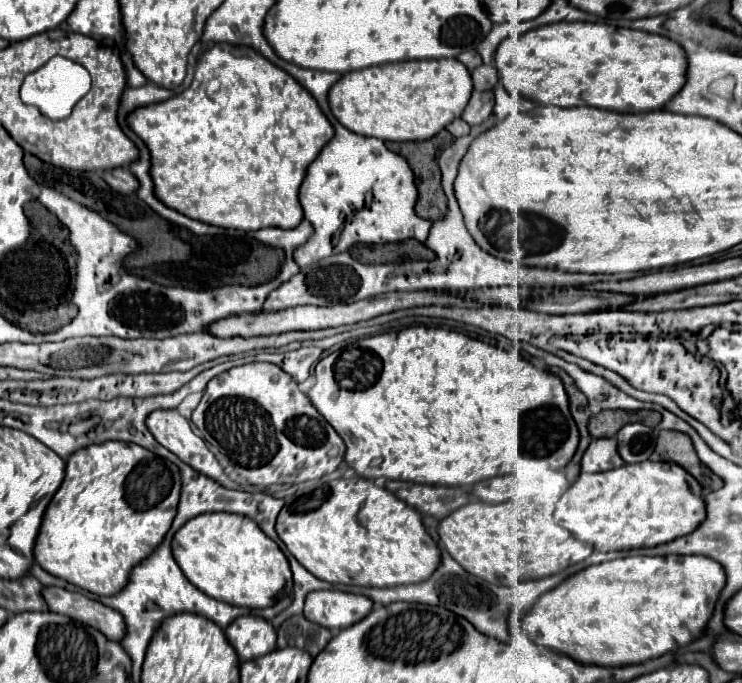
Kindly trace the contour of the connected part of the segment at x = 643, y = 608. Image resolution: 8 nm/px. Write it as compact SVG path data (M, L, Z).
M631 556L631 558L611 560L611 562L603 562L597 566L589 566L585 570L569 576L567 580L563 580L553 590L539 596L539 600L531 606L531 610L523 618L523 630L527 632L527 636L533 644L555 650L555 652L569 656L569 658L575 658L575 662L579 662L579 664L597 664L597 666L641 664L641 662L651 660L651 658L659 658L659 656L663 656L663 654L667 654L679 646L687 646L689 642L699 638L701 630L705 630L705 626L709 622L709 614L713 614L715 600L717 600L717 594L721 592L721 586L725 586L725 574L721 570L721 564L717 564L709 558L701 558L701 556Z

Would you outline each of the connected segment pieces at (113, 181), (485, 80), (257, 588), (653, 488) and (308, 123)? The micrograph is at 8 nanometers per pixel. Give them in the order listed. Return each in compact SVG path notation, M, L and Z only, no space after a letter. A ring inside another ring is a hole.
M119 166L119 168L111 168L111 170L105 170L101 174L101 178L105 178L105 182L115 190L115 192L121 192L121 194L131 194L139 188L139 182L137 178L129 172L127 166Z
M479 66L471 72L471 78L473 78L473 88L483 92L483 90L493 90L495 84L499 82L499 74L495 70L495 66Z
M205 512L185 522L171 540L173 558L187 580L211 598L233 606L267 608L279 592L289 594L291 568L279 546L247 516Z
M643 462L625 464L611 472L599 474L579 474L579 478L569 486L569 490L559 498L555 508L555 520L565 530L569 530L581 542L591 544L599 552L631 550L643 546L657 546L671 542L683 534L689 534L705 518L705 506L701 498L701 486L677 464L667 462Z
M213 44L211 48L207 48L199 58L197 58L197 66L195 66L195 76L193 82L187 90L183 90L181 94L157 102L157 104L149 104L149 106L139 106L137 110L133 110L127 116L127 126L147 144L149 154L151 154L151 178L153 178L153 192L155 196L167 206L173 208L177 212L181 212L187 218L205 222L209 226L219 226L219 228L233 228L233 230L243 230L243 232L253 232L259 228L297 228L299 222L303 220L303 210L299 204L299 186L305 178L305 170L309 166L309 162L313 162L313 158L317 158L321 146L325 146L325 142L329 142L329 138L333 136L333 126L329 124L329 120L323 116L323 112L319 110L317 102L313 100L313 96L299 86L289 74L285 74L283 70L279 70L277 66L273 66L271 62L265 62L265 58L261 58L261 54L257 54L255 50L249 50L249 46L239 46L233 54L235 46L229 44Z

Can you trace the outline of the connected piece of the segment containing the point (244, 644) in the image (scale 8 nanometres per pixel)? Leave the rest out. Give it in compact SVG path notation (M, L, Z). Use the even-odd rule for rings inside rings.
M239 616L235 618L227 630L225 636L229 644L235 648L239 654L239 660L253 660L259 656L265 656L275 650L275 628L271 622L259 616Z

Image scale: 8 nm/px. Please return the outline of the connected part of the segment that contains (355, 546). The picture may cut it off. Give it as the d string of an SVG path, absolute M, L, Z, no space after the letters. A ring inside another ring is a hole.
M361 476L329 482L315 480L309 482L309 486L309 490L297 490L293 496L285 498L285 506L277 516L275 530L287 550L311 574L317 574L317 578L331 584L377 588L423 582L429 578L429 574L433 574L439 562L439 546L427 534L421 522L421 514L417 514L417 510L411 506L405 506L405 502L401 502L395 494L375 486L373 480Z

